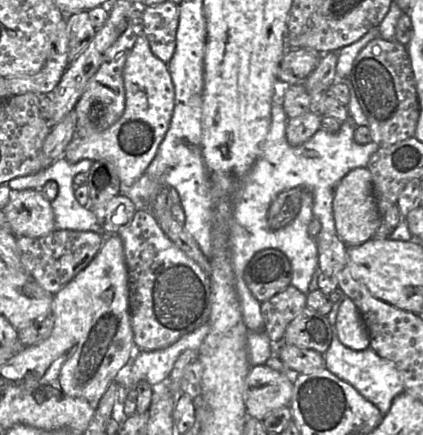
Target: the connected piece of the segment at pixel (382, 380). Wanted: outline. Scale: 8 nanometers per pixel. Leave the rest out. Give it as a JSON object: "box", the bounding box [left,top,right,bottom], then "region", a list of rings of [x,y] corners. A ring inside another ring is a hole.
{"box":[324,322,403,416],"region":[[[336,322],[332,323],[332,339],[324,356],[324,367],[338,378],[352,385],[364,398],[373,403],[384,416],[389,411],[393,399],[401,394],[403,383],[393,362],[381,358],[370,347],[355,351],[344,346],[337,335]]]}

